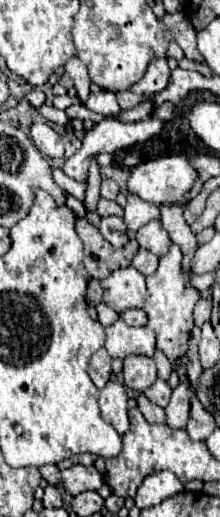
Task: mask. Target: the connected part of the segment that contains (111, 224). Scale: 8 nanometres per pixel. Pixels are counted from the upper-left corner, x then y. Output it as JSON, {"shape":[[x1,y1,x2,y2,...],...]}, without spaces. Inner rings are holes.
{"shape":[[109,216,109,218,101,218,101,226,99,226,103,238,107,242,111,242,113,248,123,248,129,238,127,238,127,226,123,222,123,218,117,216]]}

